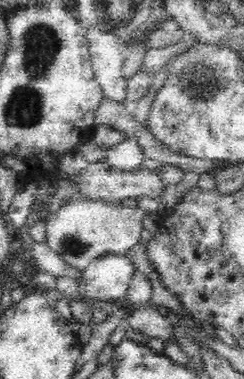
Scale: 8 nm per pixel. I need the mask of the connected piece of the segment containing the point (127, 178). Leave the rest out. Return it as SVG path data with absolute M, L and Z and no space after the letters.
M106 159L89 163L72 181L78 185L79 197L98 198L113 203L128 200L130 197L149 197L156 200L164 193L165 188L160 174L156 174L146 167L140 167L134 171L118 170L112 167Z

